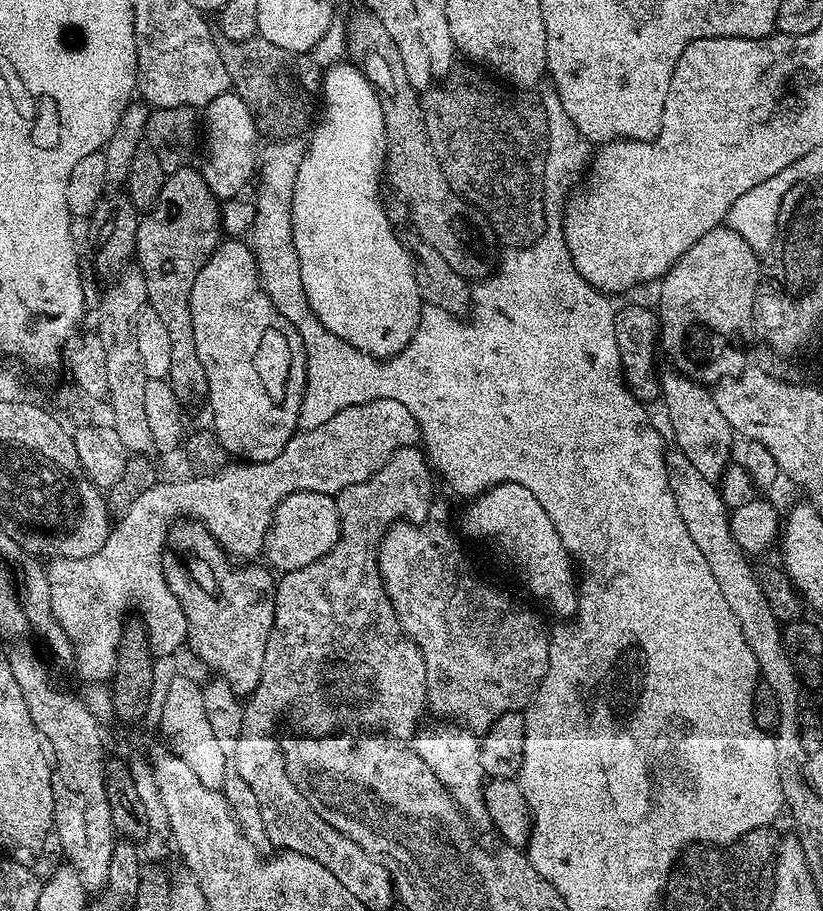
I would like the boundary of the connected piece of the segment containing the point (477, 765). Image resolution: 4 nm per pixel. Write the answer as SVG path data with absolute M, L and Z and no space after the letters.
M444 726L436 728L433 732L417 731L414 737L414 750L434 774L438 774L438 782L442 782L454 802L463 810L465 816L477 829L488 828L490 821L486 810L484 785L486 777L482 770L482 754L480 753L480 740L475 731L463 726Z

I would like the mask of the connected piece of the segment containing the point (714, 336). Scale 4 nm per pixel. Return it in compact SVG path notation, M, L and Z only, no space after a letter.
M721 226L710 230L706 234L702 234L702 238L698 238L698 242L694 242L694 246L690 246L690 250L686 250L686 254L682 254L682 258L678 258L678 262L674 262L674 266L664 275L658 284L658 287L660 287L658 344L662 349L663 355L664 352L668 355L668 360L672 363L669 365L671 365L675 371L705 386L715 386L725 380L731 380L733 376L738 376L744 371L746 365L749 363L748 356L744 353L744 339L746 339L748 335L751 337L754 332L752 311L754 310L754 302L756 301L756 287L760 284L761 271L761 257L746 243L746 238L742 238L742 234L738 234L733 228L727 226Z

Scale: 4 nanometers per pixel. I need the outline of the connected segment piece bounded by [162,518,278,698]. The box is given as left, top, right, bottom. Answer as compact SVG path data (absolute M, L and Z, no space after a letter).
M184 518L179 522L173 523L172 527L168 529L168 542L164 545L162 570L164 571L166 582L170 586L170 590L174 594L174 598L178 598L178 602L186 614L186 622L188 623L187 647L189 649L192 647L193 654L196 655L206 667L213 668L213 670L216 671L213 673L215 673L219 679L225 680L230 687L236 691L237 696L247 698L251 696L254 689L258 686L258 682L262 678L262 662L266 662L266 642L270 638L272 627L274 626L274 606L276 605L276 585L278 580L267 567L232 568L231 563L233 564L233 561L230 559L228 553L225 552L224 549L220 547L217 540L205 530L203 524Z

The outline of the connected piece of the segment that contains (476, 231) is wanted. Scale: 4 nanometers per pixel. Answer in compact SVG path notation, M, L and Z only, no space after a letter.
M361 10L349 18L347 59L366 77L370 86L374 86L380 99L386 130L386 184L406 202L411 227L416 228L415 235L434 246L434 250L450 262L450 270L465 280L484 280L498 263L498 241L494 230L486 217L477 208L465 204L450 182L446 182L446 174L442 174L442 166L438 166L434 146L430 146L430 138L426 134L418 90L410 86L410 78L406 78L406 69L402 66L398 46L394 46L394 38L390 38L386 26L378 22L373 12Z

